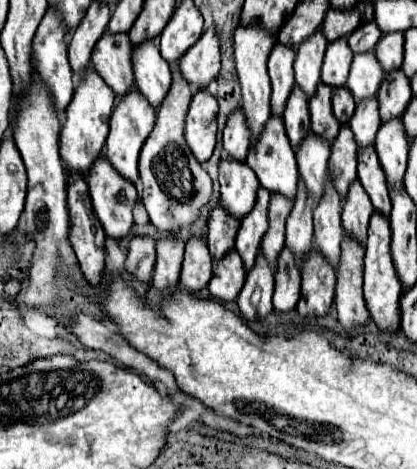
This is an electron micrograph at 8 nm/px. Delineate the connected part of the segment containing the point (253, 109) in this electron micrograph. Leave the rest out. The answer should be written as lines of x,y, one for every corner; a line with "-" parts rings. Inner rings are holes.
236,29
234,33
234,63
236,63
240,87
242,87
240,109
244,111
252,145
260,139
264,125
270,119
270,77
268,77
266,61
272,47
274,47
272,41
268,41
268,35
260,33
260,29

